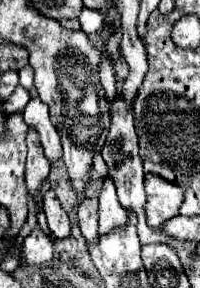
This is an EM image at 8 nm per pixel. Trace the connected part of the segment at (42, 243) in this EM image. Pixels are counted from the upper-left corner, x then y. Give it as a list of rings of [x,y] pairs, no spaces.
[[[34,227],[34,231],[24,239],[22,243],[22,265],[28,265],[28,267],[38,267],[46,261],[52,259],[52,253],[54,253],[54,243],[52,239],[48,239],[40,227]]]

